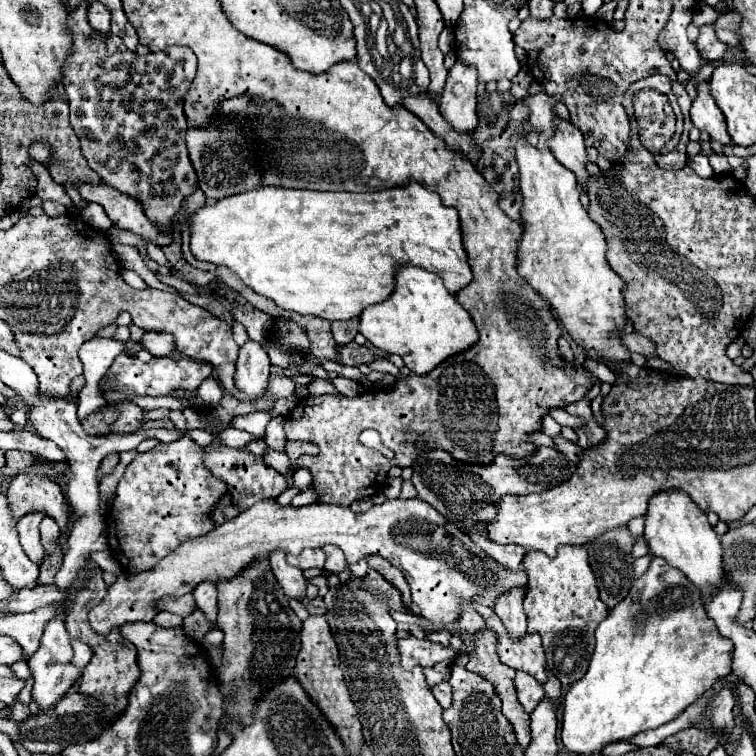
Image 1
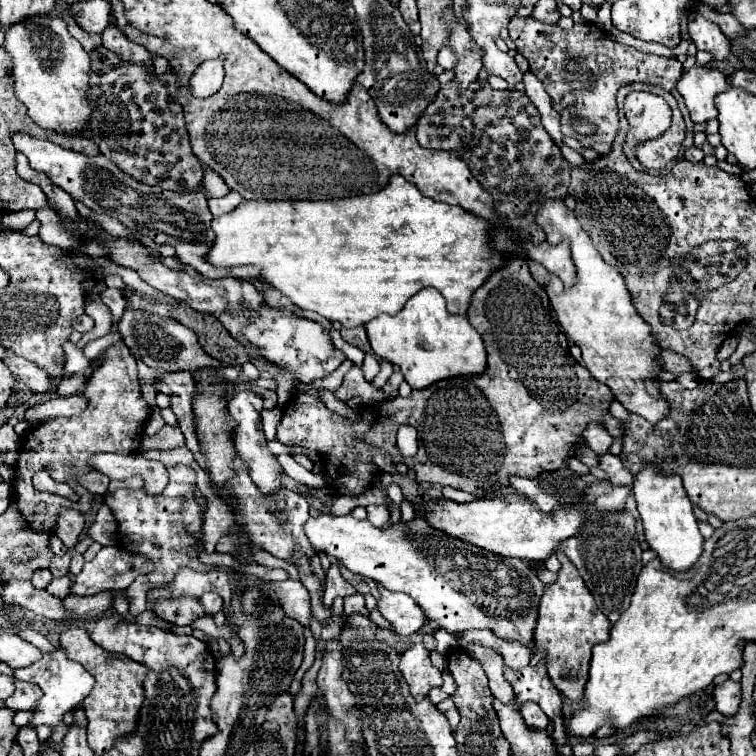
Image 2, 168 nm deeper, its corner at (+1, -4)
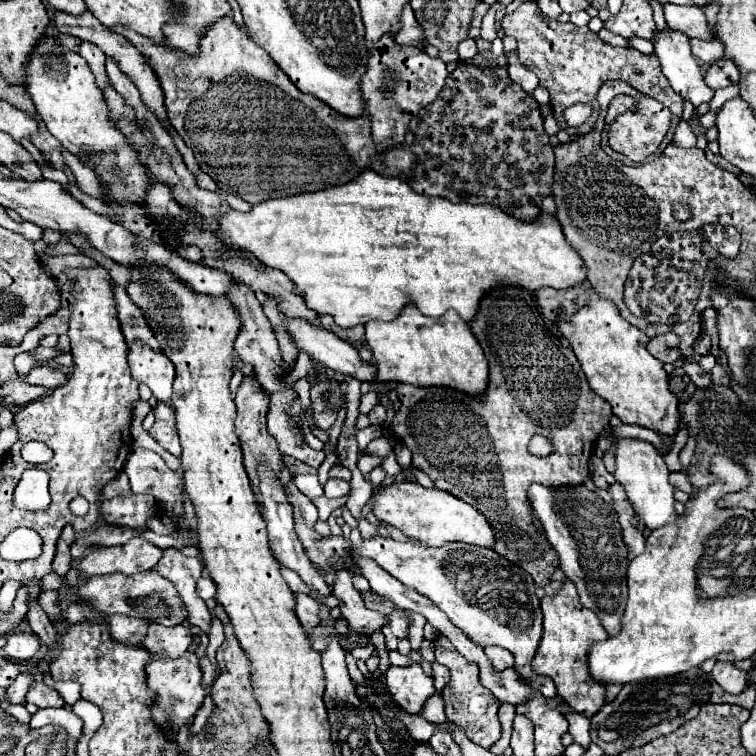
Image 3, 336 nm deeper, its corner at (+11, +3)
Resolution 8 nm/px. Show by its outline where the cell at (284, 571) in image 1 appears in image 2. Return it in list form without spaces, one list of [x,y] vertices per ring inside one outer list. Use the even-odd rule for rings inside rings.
[[[285,580],[285,582],[267,582],[267,594],[281,602],[285,614],[295,618],[303,626],[311,622],[311,600],[307,588],[299,580]]]

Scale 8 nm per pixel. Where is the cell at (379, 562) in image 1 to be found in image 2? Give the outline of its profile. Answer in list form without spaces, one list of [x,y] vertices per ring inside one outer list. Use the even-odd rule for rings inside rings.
[[[379,586],[379,592],[381,596],[377,602],[377,610],[391,624],[391,630],[395,634],[401,634],[401,636],[415,634],[427,622],[423,610],[419,610],[419,606],[415,606],[415,602],[407,598],[407,594],[401,594],[401,592],[397,594],[383,586]]]

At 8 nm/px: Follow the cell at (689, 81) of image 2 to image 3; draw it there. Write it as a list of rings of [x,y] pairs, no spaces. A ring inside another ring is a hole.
[[[659,31],[653,39],[655,53],[661,61],[663,75],[669,79],[675,93],[691,101],[695,107],[707,103],[713,97],[713,89],[705,83],[701,65],[691,53],[689,37],[675,31]]]

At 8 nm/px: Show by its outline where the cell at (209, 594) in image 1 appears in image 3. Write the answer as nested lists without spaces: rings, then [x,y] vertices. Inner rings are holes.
[[[201,577],[201,579],[197,581],[197,595],[199,595],[201,599],[211,599],[211,597],[215,597],[215,591],[217,591],[217,587],[215,587],[215,583],[213,583],[211,577]]]

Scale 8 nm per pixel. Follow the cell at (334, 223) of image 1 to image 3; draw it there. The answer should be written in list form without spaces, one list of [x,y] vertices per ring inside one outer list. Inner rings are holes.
[[[365,171],[365,175],[359,175],[359,179],[355,179],[353,183],[341,185],[341,187],[331,187],[331,189],[323,189],[323,191],[315,191],[315,193],[299,193],[299,195],[293,195],[293,197],[257,203],[247,213],[235,211],[235,209],[225,209],[217,217],[217,223],[219,223],[219,233],[223,237],[227,237],[233,247],[253,253],[261,263],[265,263],[273,269],[281,269],[293,281],[297,293],[305,295],[303,299],[305,299],[305,305],[309,309],[313,309],[317,313],[331,315],[335,319],[335,323],[341,325],[341,327],[363,325],[371,319],[383,319],[383,321],[395,319],[397,313],[407,303],[415,303],[421,309],[421,313],[429,315],[429,317],[439,317],[445,311],[455,309],[461,315],[461,319],[469,321],[469,319],[473,319],[473,311],[477,311],[477,299],[481,299],[481,295],[485,291],[489,291],[489,287],[497,287],[497,283],[517,283],[517,285],[529,289],[531,293],[535,293],[539,287],[553,287],[553,289],[561,291],[561,289],[573,287],[575,283],[579,283],[587,277],[585,275],[585,263],[579,259],[579,255],[573,251],[573,247],[563,237],[561,225],[557,223],[555,217],[539,215],[533,223],[521,223],[519,219],[513,219],[511,215],[505,215],[501,209],[495,209],[495,207],[489,207],[489,205],[451,203],[449,199],[443,199],[443,197],[419,195],[409,187],[407,181],[397,179],[397,177],[383,177],[375,171]]]

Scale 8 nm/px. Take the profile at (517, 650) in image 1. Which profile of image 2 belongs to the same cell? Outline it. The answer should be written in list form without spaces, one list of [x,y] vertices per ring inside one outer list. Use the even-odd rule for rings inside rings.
[[[539,662],[537,666],[527,666],[517,672],[511,668],[505,668],[505,678],[507,682],[511,682],[519,704],[535,702],[547,714],[547,718],[553,724],[551,738],[555,742],[555,748],[567,744],[567,734],[563,734],[565,718],[561,712],[561,704],[563,704],[561,694],[547,678],[547,670],[543,668],[543,662]]]

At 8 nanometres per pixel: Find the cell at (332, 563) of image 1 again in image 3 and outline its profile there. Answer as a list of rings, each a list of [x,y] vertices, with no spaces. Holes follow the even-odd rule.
[[[349,571],[335,573],[335,583],[333,583],[331,593],[339,599],[341,613],[347,617],[349,627],[357,629],[359,633],[367,633],[367,635],[371,635],[373,631],[383,627],[387,617],[383,613],[375,613],[365,607],[361,593],[353,587]]]

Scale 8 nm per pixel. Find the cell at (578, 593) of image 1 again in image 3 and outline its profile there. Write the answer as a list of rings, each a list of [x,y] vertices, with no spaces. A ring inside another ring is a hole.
[[[565,579],[561,587],[551,597],[541,599],[543,611],[543,637],[539,641],[539,649],[531,661],[531,667],[537,675],[547,675],[553,679],[559,697],[577,713],[585,717],[593,717],[605,705],[605,687],[597,687],[593,679],[589,679],[589,667],[585,663],[585,655],[589,653],[589,643],[607,639],[607,631],[603,629],[599,617],[585,609],[579,601],[575,583]]]

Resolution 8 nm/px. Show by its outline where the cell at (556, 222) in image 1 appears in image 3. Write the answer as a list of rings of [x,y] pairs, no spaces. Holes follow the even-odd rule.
[[[581,281],[575,287],[587,293],[587,303],[577,307],[569,321],[559,321],[559,331],[571,343],[571,349],[587,375],[589,387],[611,403],[613,413],[623,423],[673,435],[679,425],[679,401],[669,391],[663,363],[647,351],[649,337],[645,337],[635,325],[625,323],[613,301],[601,297],[587,281]]]

